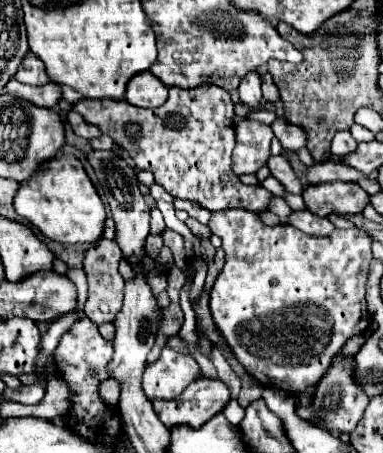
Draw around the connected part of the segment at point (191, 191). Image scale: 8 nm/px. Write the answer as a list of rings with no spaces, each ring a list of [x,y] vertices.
[[[201,84],[191,90],[171,86],[169,100],[153,110],[109,98],[77,100],[73,110],[79,112],[87,122],[99,126],[103,134],[109,134],[113,142],[131,156],[137,170],[153,172],[155,182],[161,184],[173,198],[197,202],[211,212],[225,208],[245,208],[257,214],[267,210],[269,202],[273,200],[273,194],[263,186],[245,186],[233,174],[233,102],[229,92],[215,84]]]

